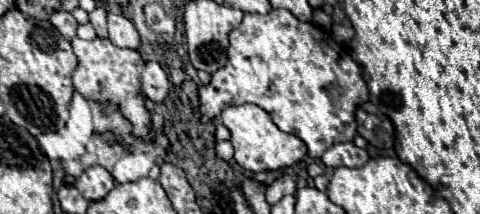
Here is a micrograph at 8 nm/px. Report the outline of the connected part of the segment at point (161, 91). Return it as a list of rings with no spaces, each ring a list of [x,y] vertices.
[[[156,61],[146,63],[142,71],[142,91],[154,103],[162,103],[168,97],[170,81],[168,81],[166,71],[160,67],[160,63]]]

